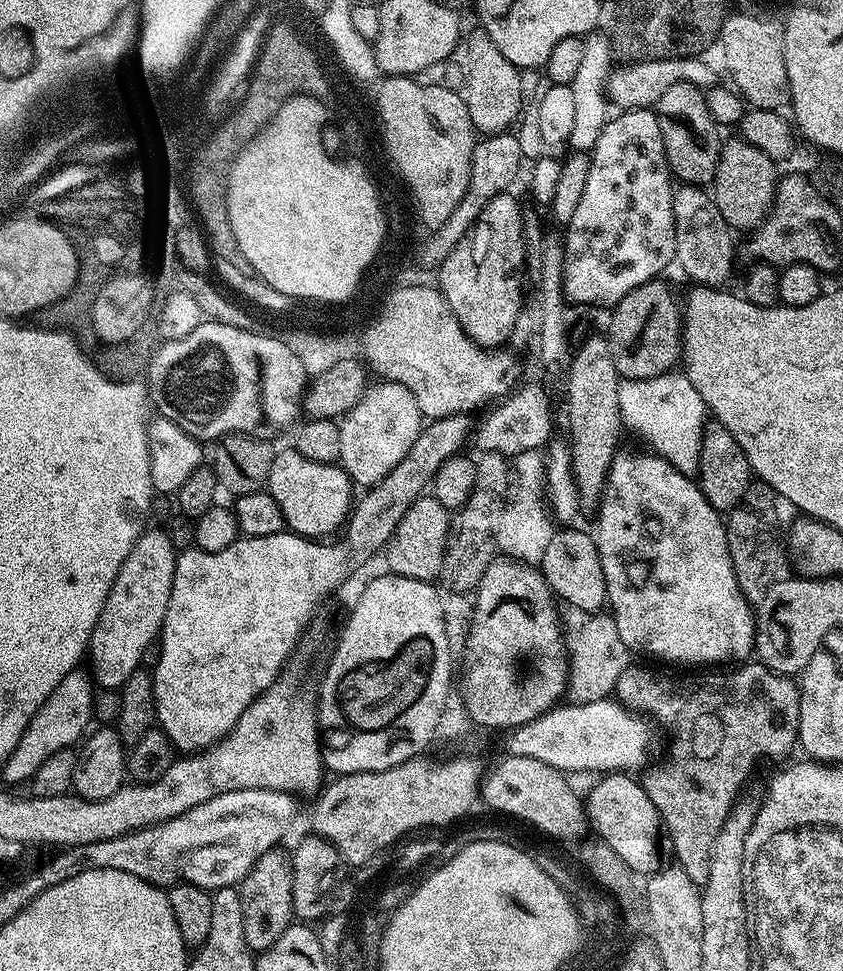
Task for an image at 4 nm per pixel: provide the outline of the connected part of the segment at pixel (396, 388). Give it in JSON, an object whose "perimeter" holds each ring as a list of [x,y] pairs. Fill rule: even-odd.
{"perimeter":[[[380,382],[377,388],[365,391],[353,408],[339,421],[342,450],[338,461],[353,485],[367,490],[379,483],[404,458],[422,431],[422,413],[414,394],[406,386]]]}

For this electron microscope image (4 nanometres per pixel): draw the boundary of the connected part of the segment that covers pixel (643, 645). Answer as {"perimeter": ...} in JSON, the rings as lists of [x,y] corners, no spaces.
{"perimeter":[[[617,451],[612,459],[612,465],[608,471],[608,483],[604,486],[604,495],[598,505],[600,511],[600,522],[594,531],[596,549],[602,562],[602,574],[606,578],[607,607],[610,615],[618,626],[618,635],[627,646],[629,653],[641,652],[644,656],[653,656],[656,660],[665,660],[680,664],[685,660],[688,664],[720,664],[723,660],[736,660],[732,662],[744,662],[753,655],[756,647],[756,634],[758,631],[758,620],[754,615],[753,605],[742,594],[738,586],[738,578],[734,574],[734,566],[728,549],[728,530],[721,513],[704,497],[699,485],[676,469],[671,468],[661,456],[644,452]]]}

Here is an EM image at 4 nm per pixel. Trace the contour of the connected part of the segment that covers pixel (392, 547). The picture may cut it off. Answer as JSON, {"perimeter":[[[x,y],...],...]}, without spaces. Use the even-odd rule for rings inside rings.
{"perimeter":[[[425,494],[408,507],[406,514],[394,530],[386,545],[387,571],[393,576],[405,576],[415,580],[435,581],[444,561],[444,549],[448,547],[450,512],[435,496]]]}

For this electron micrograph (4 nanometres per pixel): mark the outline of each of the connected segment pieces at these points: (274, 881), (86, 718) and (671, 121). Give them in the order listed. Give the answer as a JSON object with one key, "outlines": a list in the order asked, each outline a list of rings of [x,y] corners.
{"outlines":[[[[275,847],[264,852],[258,858],[258,862],[254,862],[252,869],[248,871],[238,885],[240,905],[242,906],[242,934],[246,938],[248,947],[256,954],[264,952],[271,944],[278,942],[278,938],[290,927],[294,920],[292,911],[292,865],[289,853],[280,851],[279,847]]],[[[73,670],[70,674],[66,674],[66,678],[62,678],[62,682],[58,682],[50,698],[46,698],[38,714],[34,714],[30,726],[26,726],[18,746],[2,765],[6,783],[20,784],[23,780],[24,783],[31,781],[32,775],[36,773],[38,766],[42,766],[42,762],[46,762],[52,754],[58,754],[64,748],[79,745],[82,737],[89,731],[88,723],[93,723],[94,720],[92,715],[94,681],[87,671],[80,671]]],[[[687,79],[670,86],[654,108],[663,121],[660,125],[662,142],[672,176],[685,185],[706,186],[706,178],[716,179],[722,136],[716,133],[718,125],[706,106],[704,92],[695,86]]]]}

